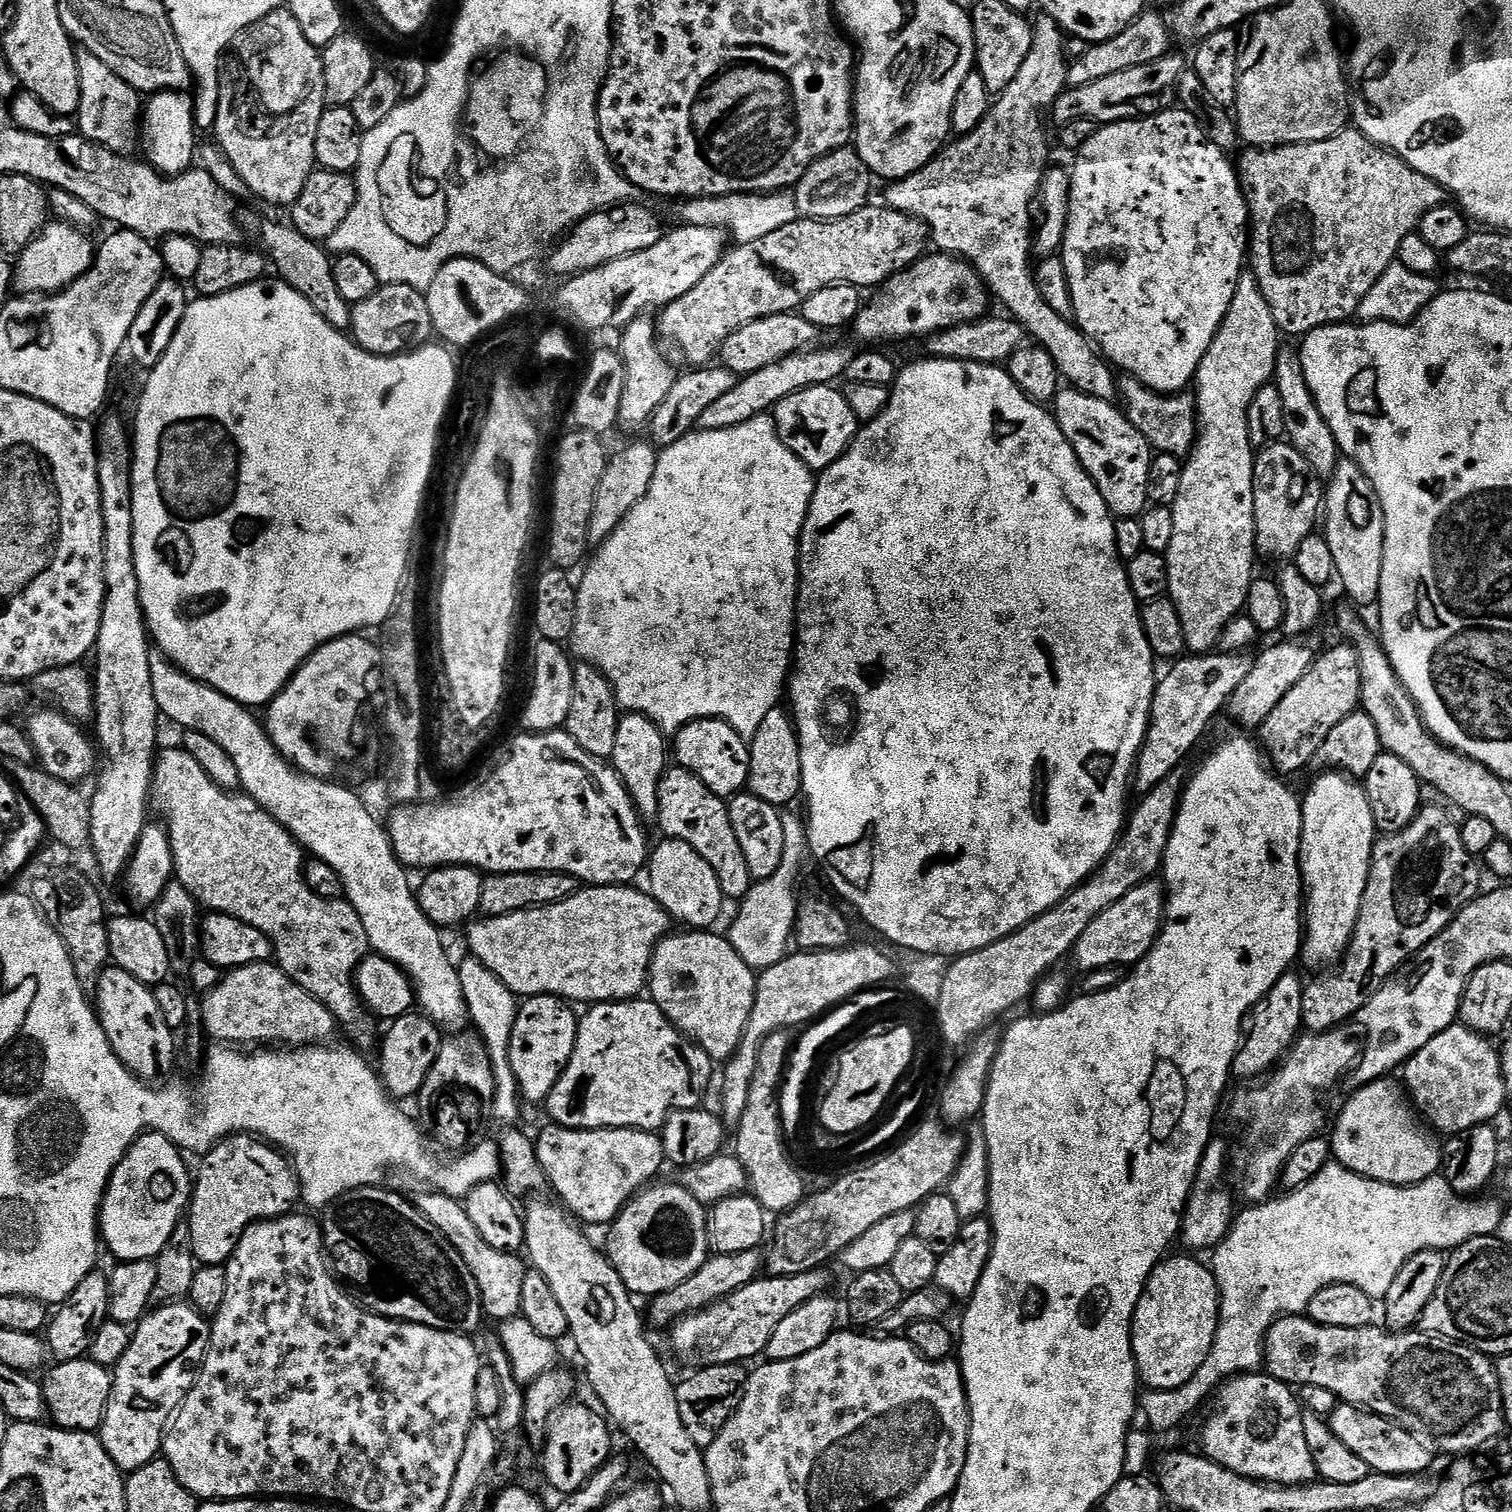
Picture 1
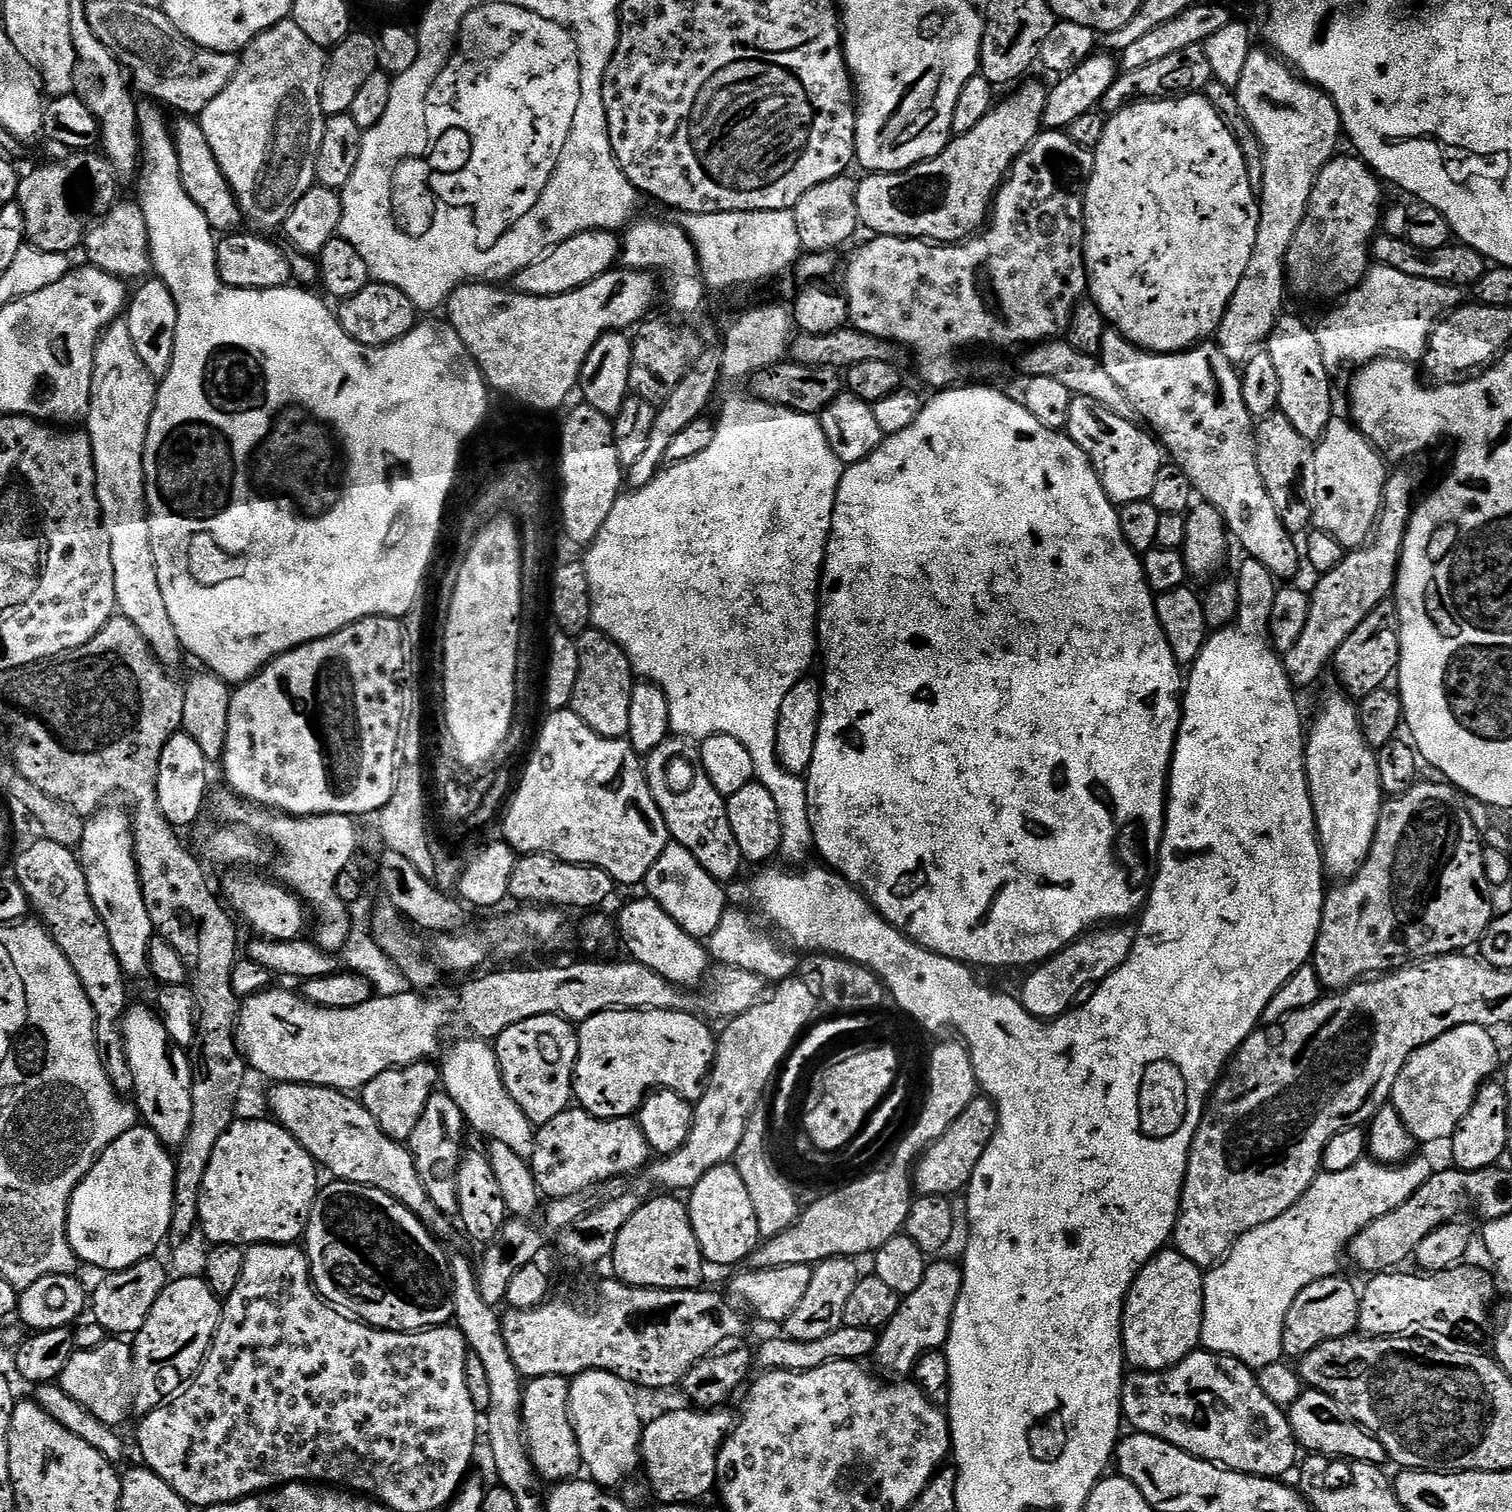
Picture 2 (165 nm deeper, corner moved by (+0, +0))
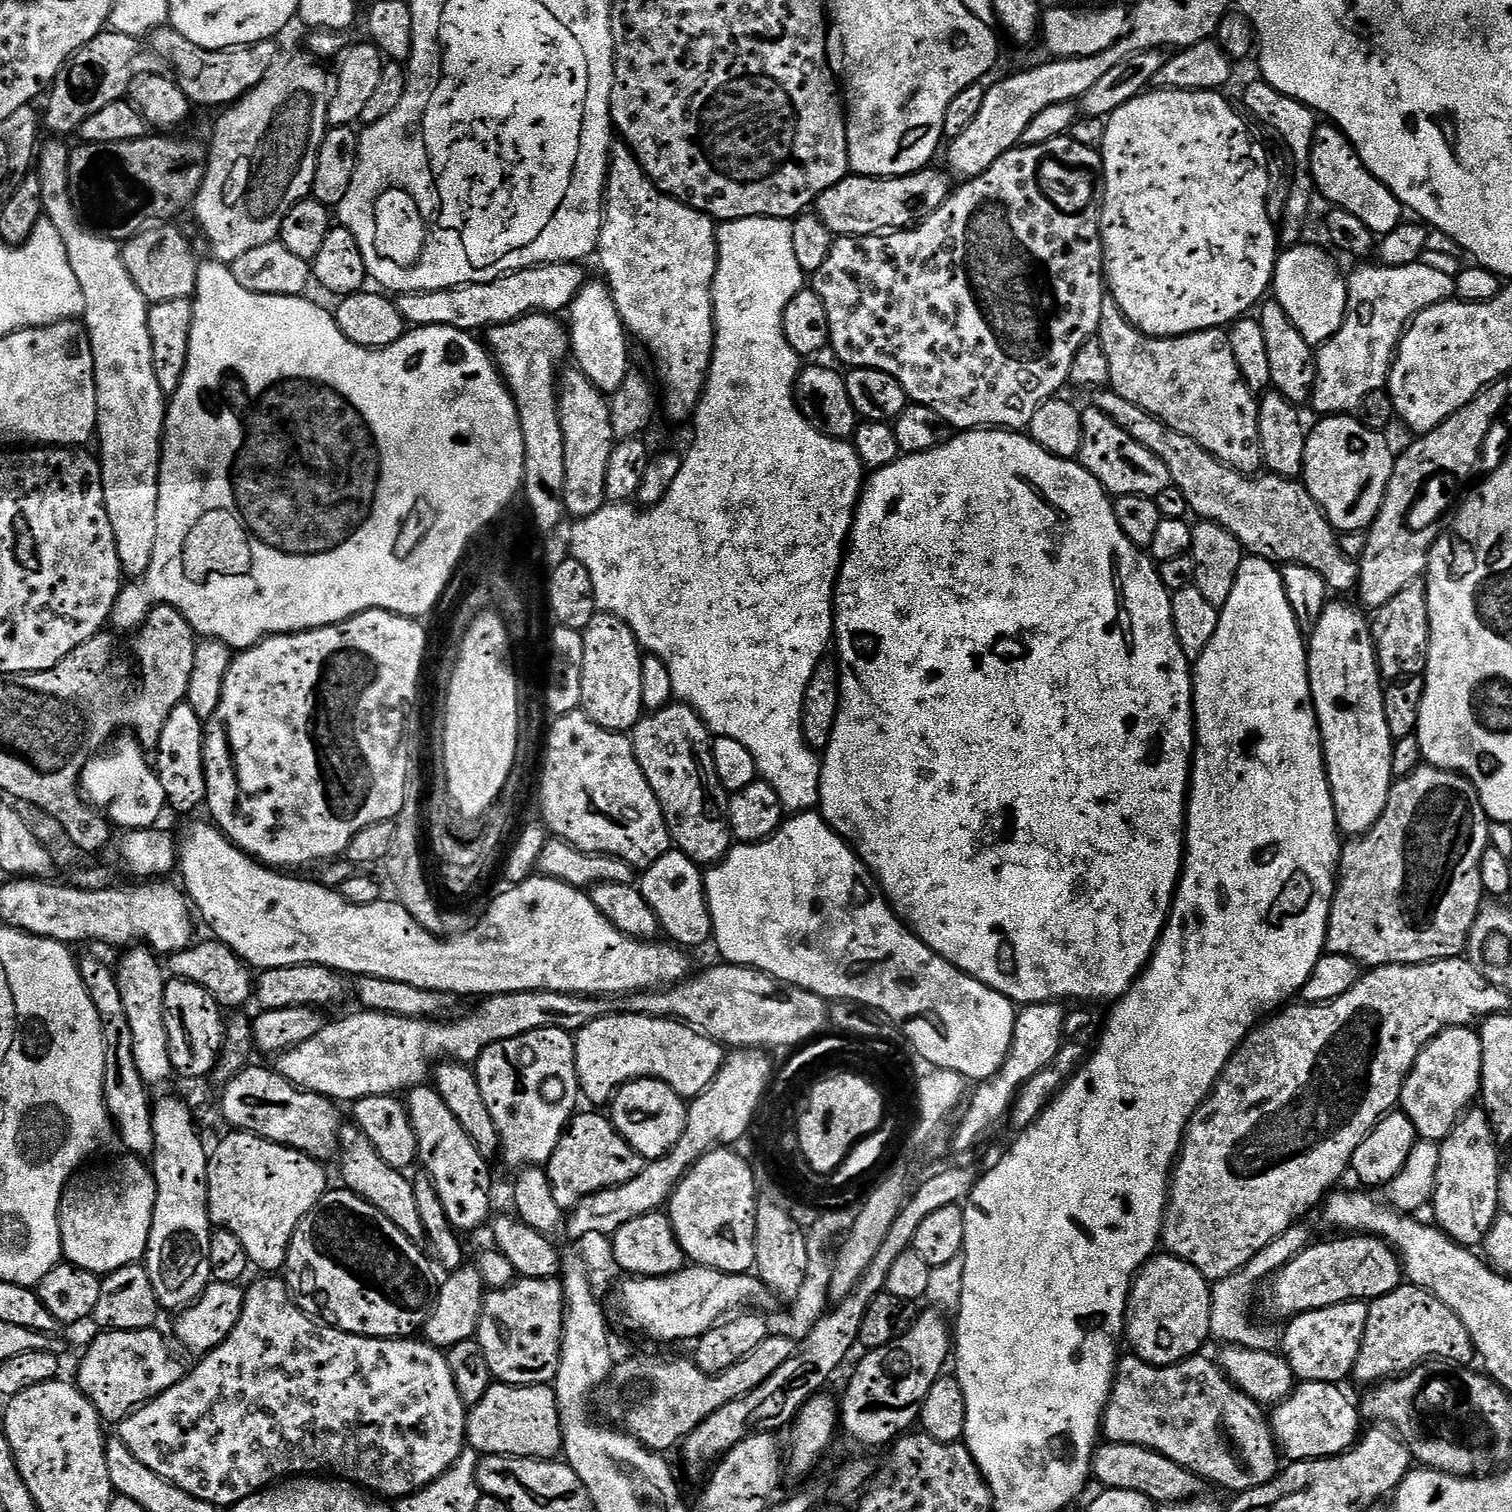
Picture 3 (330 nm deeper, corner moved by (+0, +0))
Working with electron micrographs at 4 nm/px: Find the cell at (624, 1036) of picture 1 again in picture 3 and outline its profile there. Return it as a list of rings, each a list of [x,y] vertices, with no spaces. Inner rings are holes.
[[[616,1012],[603,1016],[574,1036],[576,1042],[576,1077],[580,1083],[579,1095],[589,1100],[589,1105],[607,1105],[616,1091],[631,1080],[661,1080],[671,1086],[679,1096],[695,1098],[701,1096],[718,1074],[726,1059],[725,1045],[704,1035],[699,1028],[671,1019],[667,1016],[643,1016],[637,1012]]]

